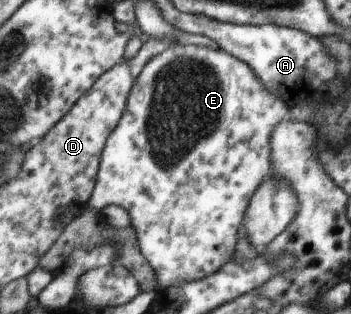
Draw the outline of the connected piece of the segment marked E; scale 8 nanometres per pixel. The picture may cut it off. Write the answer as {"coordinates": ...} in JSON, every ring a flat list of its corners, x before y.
{"coordinates":[[176,44,154,55,146,63,128,95,125,109,126,118,122,118,122,126,118,126,118,134,114,134,114,138,110,138,110,146,106,146,106,158,102,158,102,178,97,178,98,190,94,190,94,198,90,198,89,206,99,211,108,205,118,205,126,209,136,233,141,255,155,272,156,291,197,281,214,274,231,260,236,242,241,235,242,221,250,199,261,185,263,178,268,177,272,172,271,134,278,123,288,118,289,106,281,98,265,90,251,66,225,50]]}

